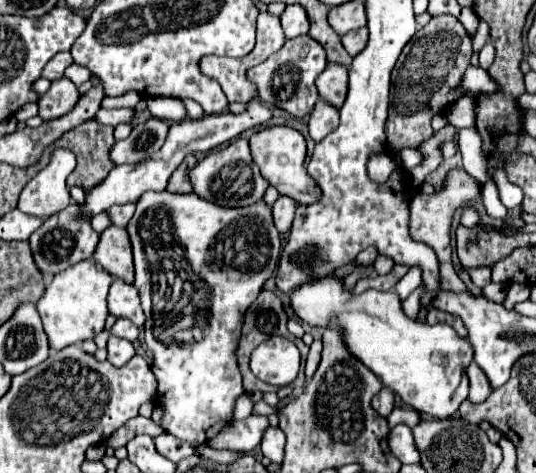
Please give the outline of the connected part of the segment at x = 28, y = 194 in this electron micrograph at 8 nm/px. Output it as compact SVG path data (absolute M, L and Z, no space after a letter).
M69 149L53 151L51 163L43 171L39 171L21 191L17 209L43 219L63 211L71 201L65 179L73 169L75 155Z

